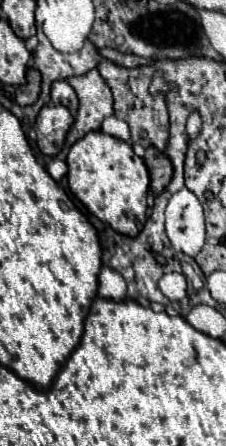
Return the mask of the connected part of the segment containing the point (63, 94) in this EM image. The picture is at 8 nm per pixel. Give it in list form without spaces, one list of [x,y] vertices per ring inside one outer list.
[[[58,80],[52,84],[52,92],[50,92],[52,104],[62,104],[66,106],[72,114],[78,110],[78,98],[74,88],[70,88],[70,84],[66,80]]]

